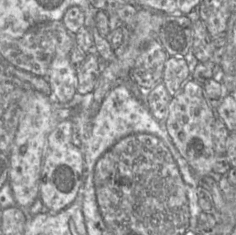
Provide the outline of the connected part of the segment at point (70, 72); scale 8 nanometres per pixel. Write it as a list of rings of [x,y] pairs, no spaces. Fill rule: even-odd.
[[[54,57],[45,77],[51,87],[51,95],[60,106],[67,106],[77,94],[77,75],[69,57]]]

